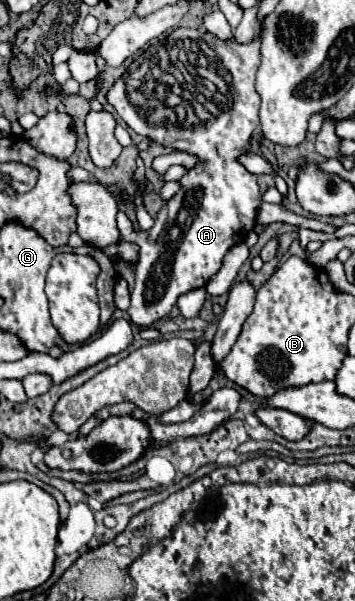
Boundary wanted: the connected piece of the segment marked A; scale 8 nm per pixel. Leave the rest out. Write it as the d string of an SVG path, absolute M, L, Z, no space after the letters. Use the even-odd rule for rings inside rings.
M176 28L168 38L156 42L144 54L140 54L108 92L108 102L116 108L116 112L132 130L136 130L146 138L152 138L156 144L192 152L202 158L202 164L190 168L186 176L180 180L182 190L176 196L172 196L166 202L166 206L158 212L154 226L146 232L138 230L138 236L132 236L132 242L140 246L140 262L136 266L138 276L134 290L130 294L132 304L128 314L132 324L140 328L150 328L154 326L154 322L168 316L170 310L176 306L178 296L190 292L192 288L206 286L206 282L220 270L224 254L234 244L246 240L246 234L254 228L256 210L262 202L260 186L256 182L256 176L250 174L242 164L238 164L236 158L248 150L252 132L258 126L260 96L254 88L254 78L256 70L260 68L260 36L262 32L252 42L240 44L236 40L224 42L210 32ZM182 92L184 98L192 104L182 104L182 100L180 104L176 102L178 96L182 96Z

